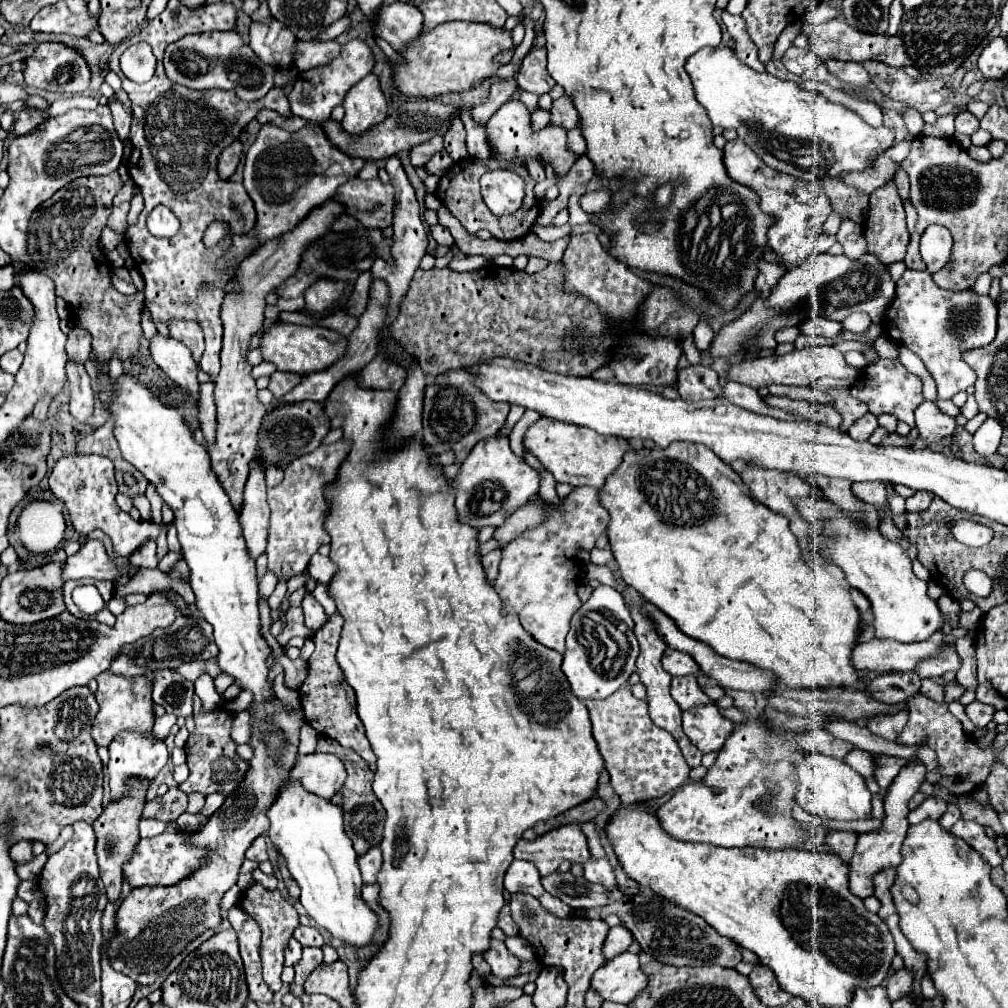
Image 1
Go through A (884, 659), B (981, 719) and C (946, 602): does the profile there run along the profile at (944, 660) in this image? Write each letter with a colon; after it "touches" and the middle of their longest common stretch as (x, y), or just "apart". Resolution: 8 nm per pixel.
A: touches (936, 654)
B: apart
C: touches (949, 619)

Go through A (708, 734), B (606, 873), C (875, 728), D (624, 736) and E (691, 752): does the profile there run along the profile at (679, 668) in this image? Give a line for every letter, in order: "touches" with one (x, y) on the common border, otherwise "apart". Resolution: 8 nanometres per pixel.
A: apart
B: apart
C: apart
D: apart
E: touches (663, 666)

